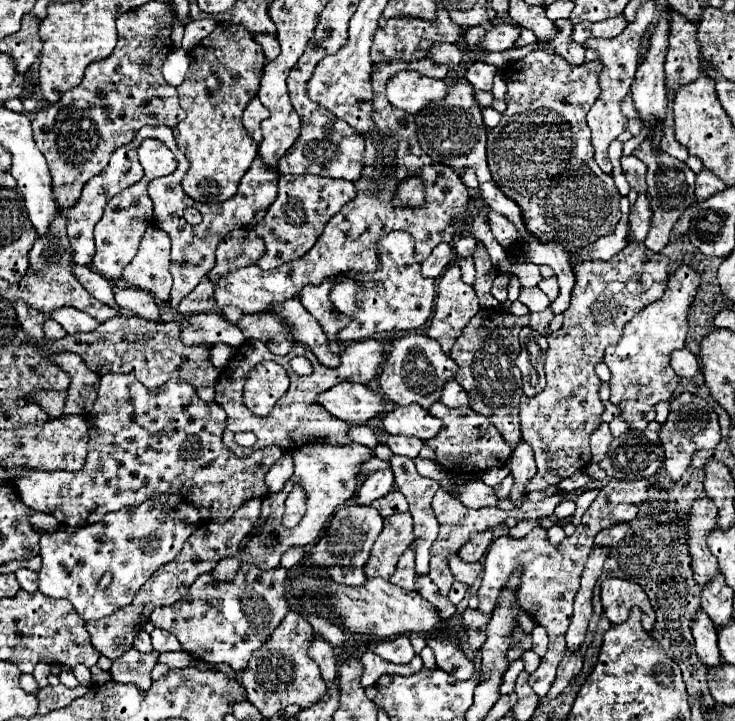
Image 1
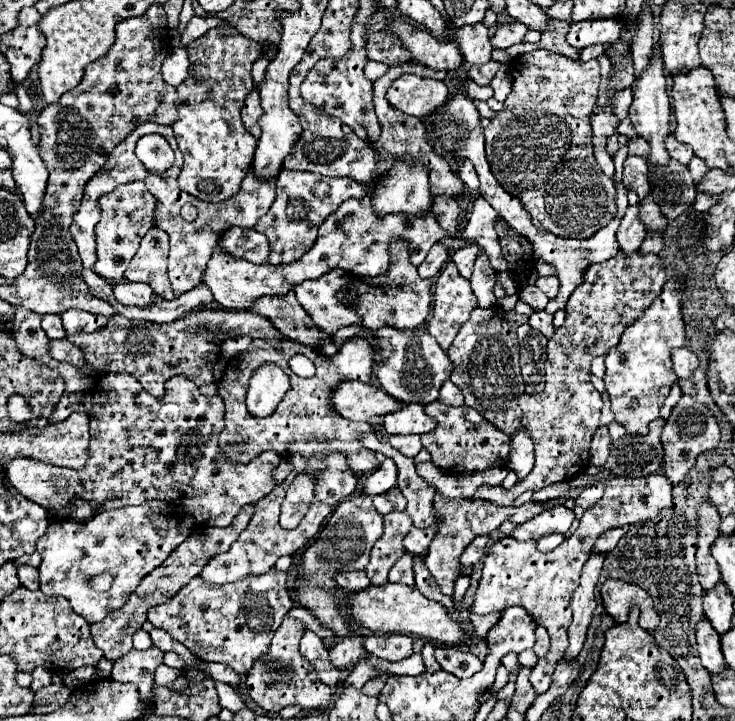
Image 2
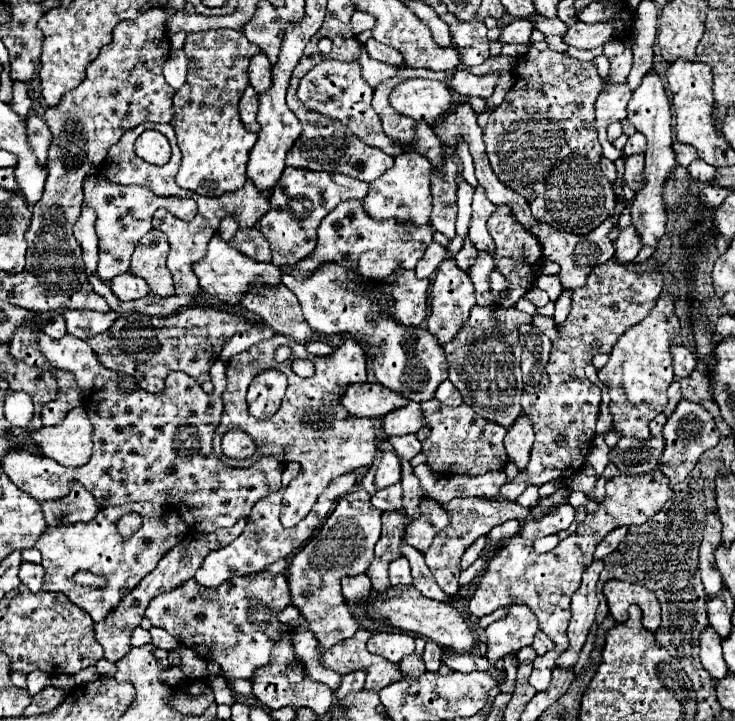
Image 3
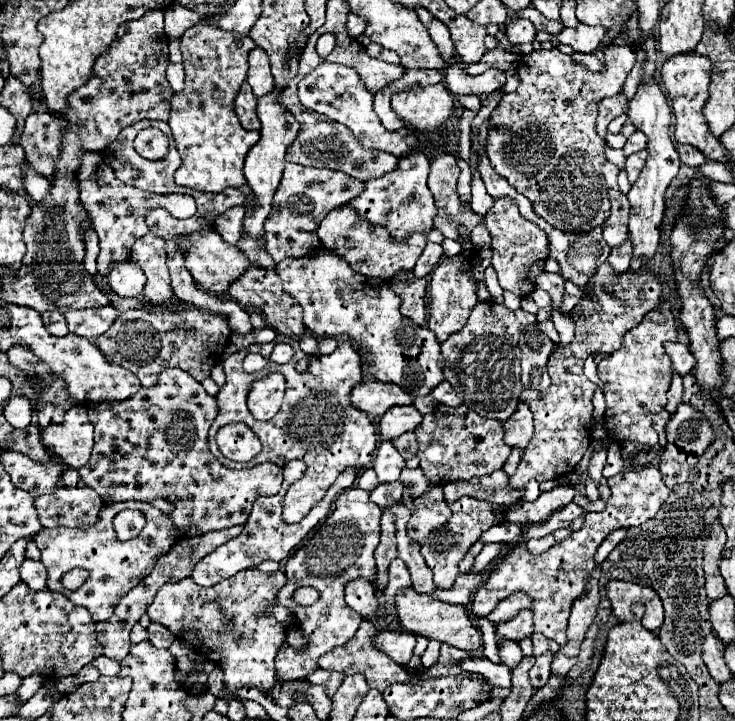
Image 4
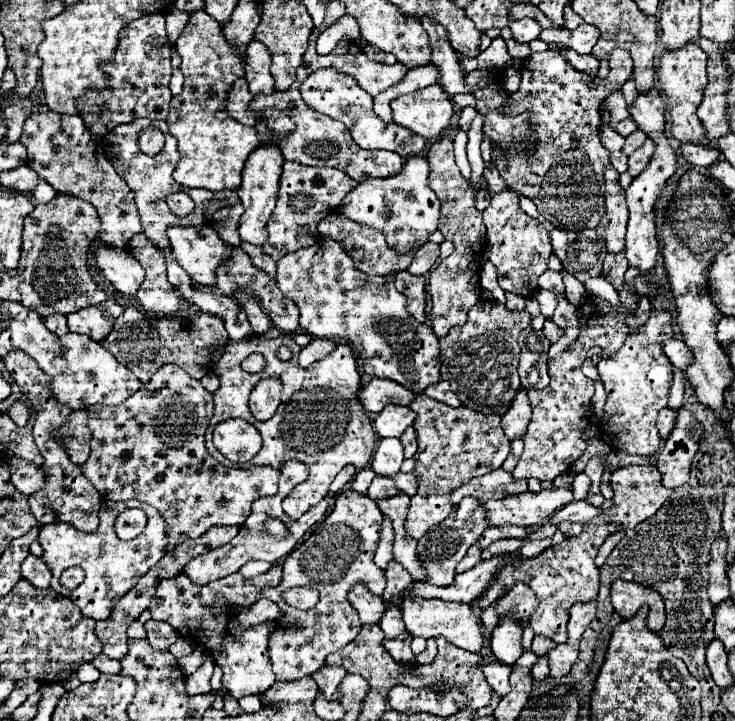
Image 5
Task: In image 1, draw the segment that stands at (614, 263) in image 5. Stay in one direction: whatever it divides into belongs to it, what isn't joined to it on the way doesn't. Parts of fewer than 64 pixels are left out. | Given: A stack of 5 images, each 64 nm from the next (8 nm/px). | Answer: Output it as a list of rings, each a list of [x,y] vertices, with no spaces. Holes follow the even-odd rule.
[[[640,192],[638,200],[634,202],[632,212],[630,212],[630,234],[628,234],[630,242],[644,242],[644,238],[648,234],[650,218],[652,218],[652,210],[650,210],[646,192]]]

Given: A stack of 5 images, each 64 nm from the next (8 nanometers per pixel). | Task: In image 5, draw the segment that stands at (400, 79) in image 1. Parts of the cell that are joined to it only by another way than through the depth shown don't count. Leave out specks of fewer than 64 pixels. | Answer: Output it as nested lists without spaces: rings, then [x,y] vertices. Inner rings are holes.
[[[440,84],[416,90],[392,100],[394,122],[424,138],[440,136],[454,114],[452,98]]]

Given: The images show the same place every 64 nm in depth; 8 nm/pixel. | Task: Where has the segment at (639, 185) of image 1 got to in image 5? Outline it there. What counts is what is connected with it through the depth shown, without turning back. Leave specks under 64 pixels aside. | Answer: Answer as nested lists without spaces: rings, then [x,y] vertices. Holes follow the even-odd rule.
[[[646,140],[642,148],[638,148],[636,152],[632,152],[632,154],[628,156],[628,174],[630,174],[632,178],[636,178],[636,176],[648,166],[648,160],[652,158],[654,150],[656,150],[654,142],[652,142],[652,140]]]

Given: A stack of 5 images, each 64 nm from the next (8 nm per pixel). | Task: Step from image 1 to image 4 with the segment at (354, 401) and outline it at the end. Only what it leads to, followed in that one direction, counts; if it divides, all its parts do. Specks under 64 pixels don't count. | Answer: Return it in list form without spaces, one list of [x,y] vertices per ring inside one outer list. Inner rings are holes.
[[[378,380],[360,382],[356,384],[356,388],[352,388],[350,394],[350,402],[354,408],[374,416],[382,416],[392,406],[408,406],[412,404],[412,400],[414,398],[408,396],[402,388]]]

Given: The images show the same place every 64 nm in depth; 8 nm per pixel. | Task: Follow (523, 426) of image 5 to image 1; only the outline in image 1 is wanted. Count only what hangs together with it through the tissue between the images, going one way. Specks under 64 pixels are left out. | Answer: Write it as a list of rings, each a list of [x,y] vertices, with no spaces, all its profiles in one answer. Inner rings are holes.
[[[524,440],[512,452],[508,468],[510,468],[510,474],[514,476],[514,486],[512,486],[512,492],[510,492],[510,500],[516,506],[520,506],[522,498],[528,494],[526,492],[526,484],[536,474],[536,464],[534,464],[532,448]]]

